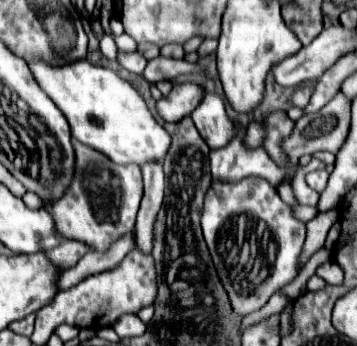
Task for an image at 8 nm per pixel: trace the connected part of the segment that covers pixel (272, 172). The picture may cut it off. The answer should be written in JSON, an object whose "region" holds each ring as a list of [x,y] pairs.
{"region":[[[238,128],[236,138],[228,146],[210,152],[210,170],[214,178],[212,182],[226,184],[240,182],[248,176],[260,176],[272,186],[278,186],[284,178],[282,170],[276,166],[266,150],[248,150],[242,144],[242,128]]]}

